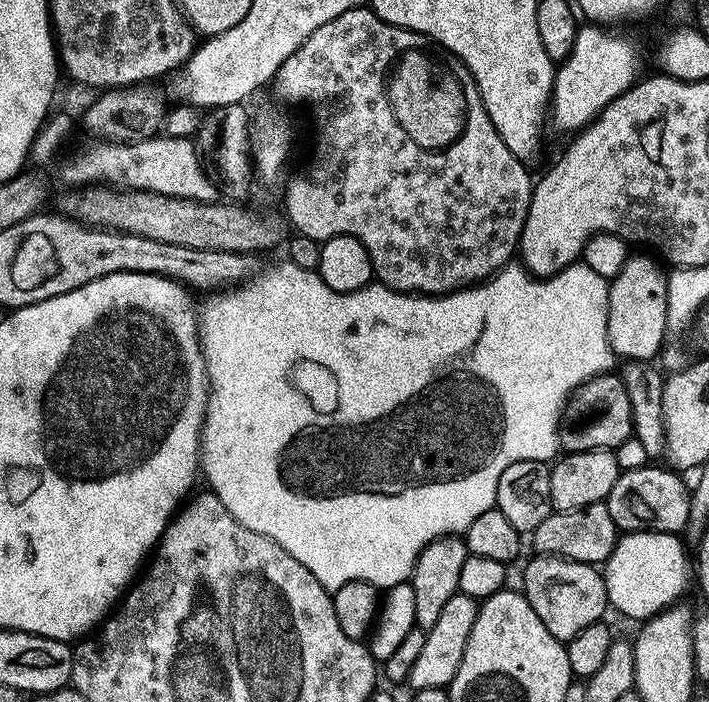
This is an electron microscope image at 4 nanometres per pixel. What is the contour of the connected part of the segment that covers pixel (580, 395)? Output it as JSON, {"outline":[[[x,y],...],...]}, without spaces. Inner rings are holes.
{"outline":[[[612,375],[593,376],[569,396],[560,425],[560,442],[565,453],[599,448],[614,450],[622,442],[633,439],[630,394],[626,394],[623,379]]]}

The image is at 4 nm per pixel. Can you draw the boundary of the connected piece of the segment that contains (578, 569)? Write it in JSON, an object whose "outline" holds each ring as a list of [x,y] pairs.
{"outline":[[[533,555],[533,560],[524,568],[524,596],[534,606],[534,614],[542,618],[546,630],[554,638],[569,641],[574,634],[582,634],[586,626],[601,623],[604,608],[609,607],[608,591],[599,567],[573,560],[563,560],[560,556]]]}

